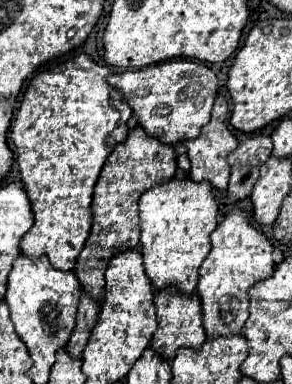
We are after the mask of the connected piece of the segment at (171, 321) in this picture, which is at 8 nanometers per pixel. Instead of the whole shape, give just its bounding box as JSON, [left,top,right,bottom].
[150,285,206,359]

